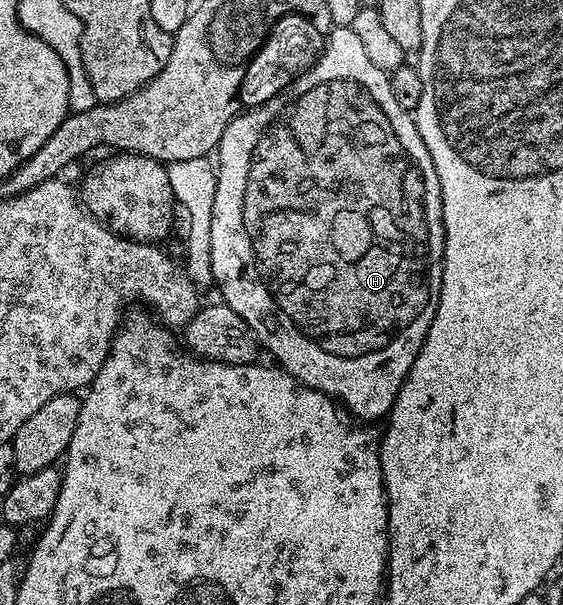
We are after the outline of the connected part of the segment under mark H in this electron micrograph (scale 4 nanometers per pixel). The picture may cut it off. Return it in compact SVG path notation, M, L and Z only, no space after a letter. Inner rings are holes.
M332 27L331 31L326 33L322 52L316 62L311 65L307 71L296 77L286 89L279 92L272 100L265 102L259 107L248 107L232 118L219 143L217 149L217 157L218 156L218 180L216 182L216 198L213 203L211 246L212 278L214 280L214 287L216 289L219 288L220 294L223 295L220 296L222 303L227 304L233 310L237 310L237 314L241 314L241 318L249 326L249 330L255 333L256 340L258 340L260 345L265 349L266 355L268 352L268 354L272 356L270 359L274 361L278 367L285 369L290 376L297 378L305 386L309 386L313 390L324 392L327 396L330 396L332 400L342 405L356 421L371 422L367 420L379 419L379 421L382 421L384 417L390 413L393 402L397 398L397 394L401 390L401 386L405 382L405 378L409 374L409 370L413 366L413 362L425 342L427 331L433 322L433 314L439 305L441 278L443 277L443 251L445 250L445 234L447 231L443 225L441 182L437 178L437 170L433 166L433 158L429 158L429 150L425 150L425 142L417 130L414 115L405 111L404 108L395 101L388 73L382 72L377 66L373 66L373 61L365 55L365 49L363 49L360 40L357 39L357 34L353 34L351 27Z

